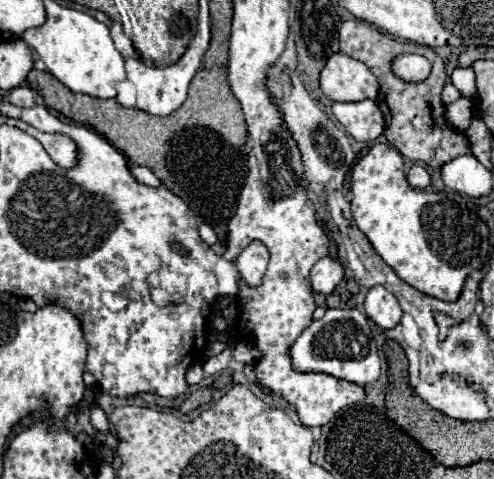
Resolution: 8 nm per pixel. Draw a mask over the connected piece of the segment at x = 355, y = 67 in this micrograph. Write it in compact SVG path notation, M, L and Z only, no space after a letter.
M334 53L320 71L320 89L332 101L354 103L362 99L376 99L378 81L362 61L344 53Z

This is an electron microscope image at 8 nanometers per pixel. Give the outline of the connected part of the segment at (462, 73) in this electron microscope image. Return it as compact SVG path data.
M456 67L450 73L452 85L468 99L476 97L476 83L474 83L474 71L470 67Z

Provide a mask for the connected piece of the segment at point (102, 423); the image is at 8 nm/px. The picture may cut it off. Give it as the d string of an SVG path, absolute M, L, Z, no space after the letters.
M96 395L96 399L94 399L94 407L90 409L90 423L92 423L98 431L102 431L102 433L108 431L108 417L106 417L104 409L98 405L98 395Z

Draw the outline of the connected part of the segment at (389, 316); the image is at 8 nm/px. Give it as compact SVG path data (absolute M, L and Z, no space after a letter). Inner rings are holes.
M376 285L368 291L364 307L366 307L366 315L382 329L392 329L400 323L400 317L402 317L400 303L382 285Z

